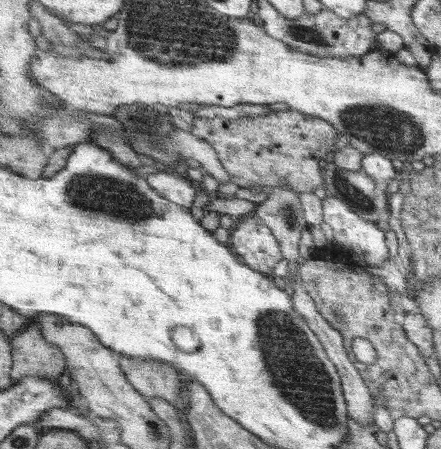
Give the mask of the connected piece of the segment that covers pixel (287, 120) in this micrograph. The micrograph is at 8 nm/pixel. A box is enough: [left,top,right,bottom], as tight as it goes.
[191,109,340,193]

